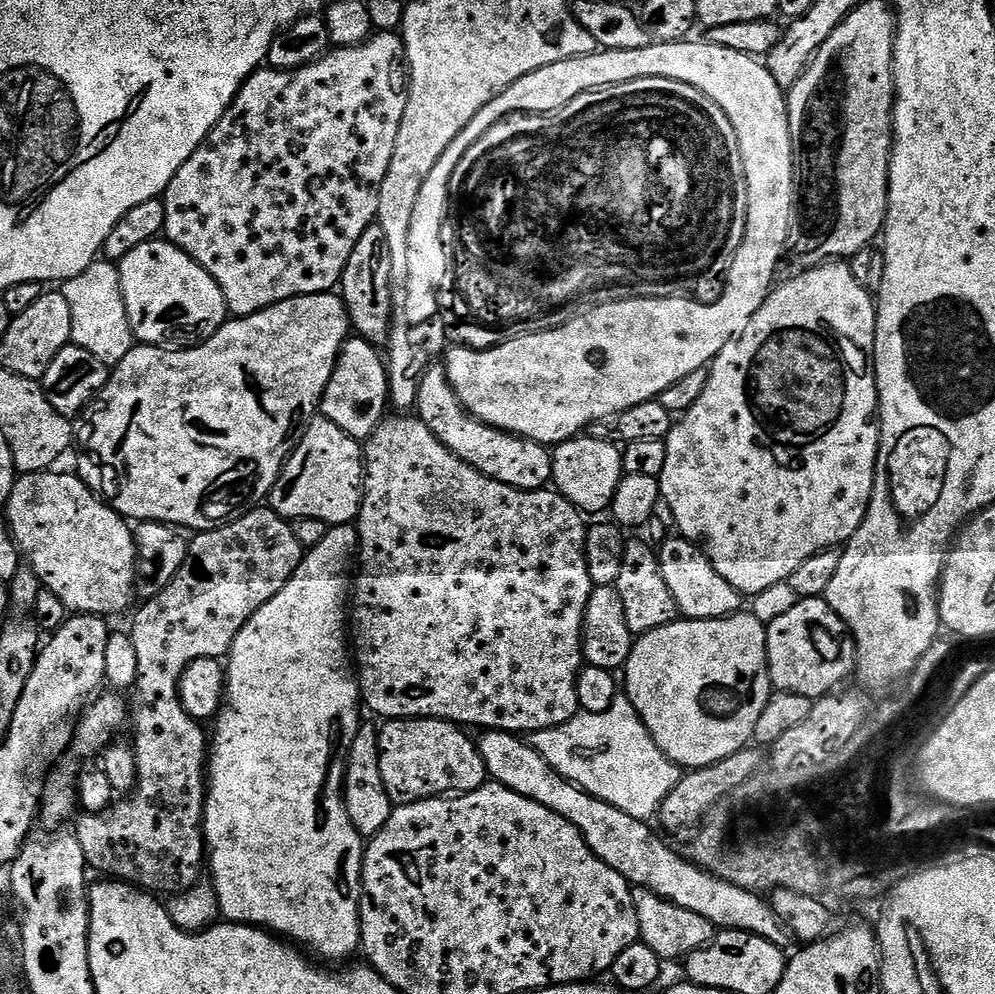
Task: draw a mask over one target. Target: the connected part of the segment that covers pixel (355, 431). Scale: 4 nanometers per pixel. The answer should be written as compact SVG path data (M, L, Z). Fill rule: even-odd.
M353 335L345 340L340 357L336 359L334 366L334 374L330 378L330 382L324 391L324 397L320 399L319 411L330 422L334 422L334 426L338 426L348 436L352 436L358 441L367 441L373 430L380 425L381 420L385 419L386 411L389 407L388 402L388 369L386 360L383 355L378 353L377 345L366 342L360 336Z

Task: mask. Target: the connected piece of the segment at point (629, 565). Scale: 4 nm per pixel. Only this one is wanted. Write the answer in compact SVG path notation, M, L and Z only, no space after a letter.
M629 539L625 543L622 571L619 572L618 582L614 585L626 610L626 626L630 626L632 635L636 638L671 624L678 616L674 594L670 594L670 586L666 586L666 578L662 578L657 549L647 539L639 539Z

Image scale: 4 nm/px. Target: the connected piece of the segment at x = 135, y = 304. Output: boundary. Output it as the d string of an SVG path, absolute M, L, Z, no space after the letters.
M167 238L142 242L142 246L130 250L126 258L118 261L120 269L120 293L126 306L126 318L130 322L133 337L140 344L167 345L173 340L176 346L195 346L208 340L229 319L228 303L214 278L194 258L190 258Z

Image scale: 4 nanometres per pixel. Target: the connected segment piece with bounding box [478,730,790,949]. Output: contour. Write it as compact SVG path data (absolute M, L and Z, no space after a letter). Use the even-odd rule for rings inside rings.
M491 730L485 731L481 736L484 737L479 737L478 747L489 777L495 783L514 790L514 794L522 794L522 798L530 798L530 802L538 802L538 806L546 806L546 810L554 810L554 814L562 814L562 818L566 818L566 822L570 822L570 826L574 826L578 830L578 834L582 834L586 846L590 846L592 853L598 858L602 858L602 862L606 862L606 866L618 870L618 874L622 874L622 878L626 878L629 884L650 890L654 894L682 906L682 910L702 914L702 918L706 918L712 923L713 929L749 932L755 936L766 938L766 942L774 942L774 946L779 948L787 949L789 947L790 933L780 923L772 910L771 903L763 895L756 895L744 889L739 889L738 886L710 876L702 869L684 861L667 843L664 845L660 841L661 833L659 831L656 831L656 833L648 829L649 825L645 821L630 818L630 814L618 810L618 806L610 806L610 802L602 802L598 798L594 798L586 790L579 788L577 784L571 784L567 778L558 775L548 765L546 758L542 758L542 754L533 750L527 739L511 732L494 732Z

